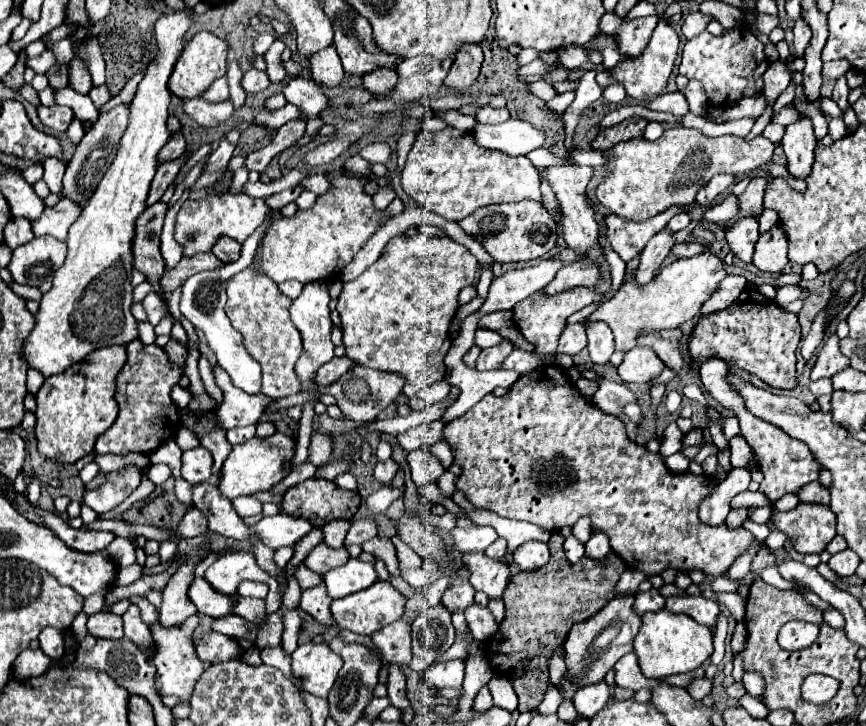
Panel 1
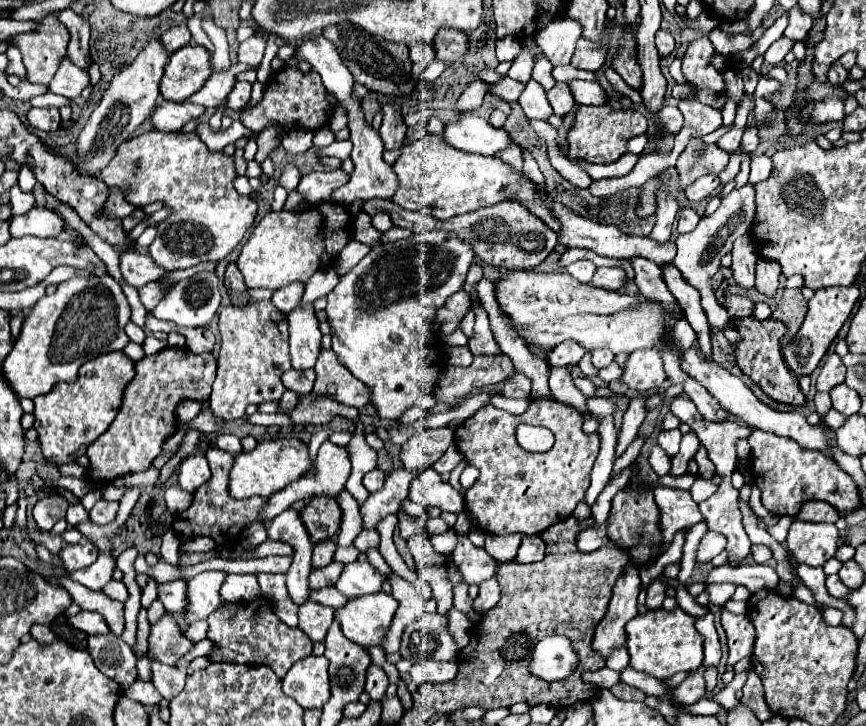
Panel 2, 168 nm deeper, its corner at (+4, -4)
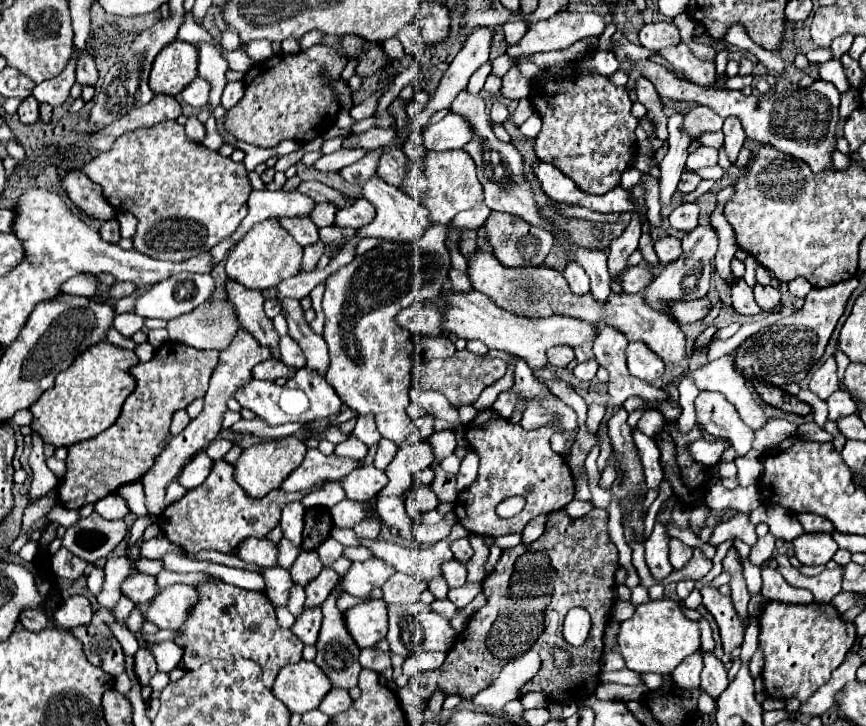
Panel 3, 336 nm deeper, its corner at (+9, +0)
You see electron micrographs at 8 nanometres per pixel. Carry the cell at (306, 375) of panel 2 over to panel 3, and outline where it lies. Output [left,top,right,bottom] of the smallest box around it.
[253,358,297,380]

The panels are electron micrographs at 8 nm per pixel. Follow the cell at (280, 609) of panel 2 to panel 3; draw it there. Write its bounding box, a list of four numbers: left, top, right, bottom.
[275,606,295,628]

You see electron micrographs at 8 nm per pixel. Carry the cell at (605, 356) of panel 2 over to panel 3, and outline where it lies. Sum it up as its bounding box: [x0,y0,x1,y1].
[573,358,599,380]

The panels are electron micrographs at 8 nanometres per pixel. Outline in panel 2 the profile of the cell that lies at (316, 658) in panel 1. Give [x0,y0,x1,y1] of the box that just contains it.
[282,656,330,710]

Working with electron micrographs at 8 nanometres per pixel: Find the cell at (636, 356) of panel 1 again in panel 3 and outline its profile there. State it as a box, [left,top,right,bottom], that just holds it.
[627,342,665,384]

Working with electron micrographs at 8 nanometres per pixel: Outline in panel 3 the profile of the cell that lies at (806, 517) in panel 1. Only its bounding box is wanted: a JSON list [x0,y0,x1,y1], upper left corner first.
[793,532,839,566]

